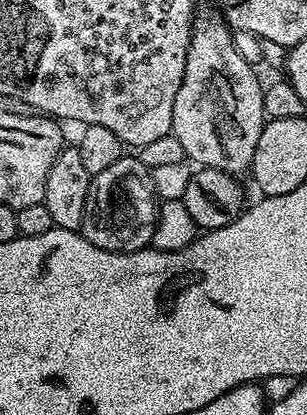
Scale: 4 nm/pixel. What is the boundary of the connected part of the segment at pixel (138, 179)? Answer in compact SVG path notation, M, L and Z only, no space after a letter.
M125 156L117 160L117 164L105 168L105 172L92 177L89 196L85 200L85 216L81 233L89 240L89 244L97 244L97 248L105 248L109 252L128 254L146 250L151 246L155 225L158 224L160 205L160 199L155 195L151 170L137 156Z

